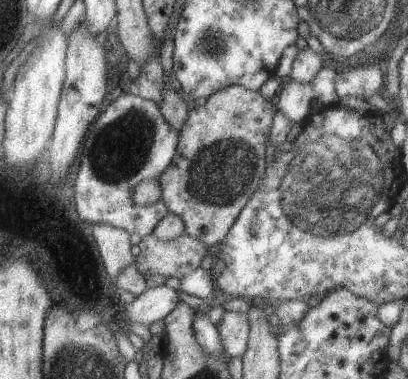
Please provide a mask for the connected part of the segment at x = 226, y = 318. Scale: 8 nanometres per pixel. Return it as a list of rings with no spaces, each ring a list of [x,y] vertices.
[[[224,310],[221,321],[216,325],[219,341],[228,358],[241,357],[245,351],[248,339],[246,319],[245,313]]]

